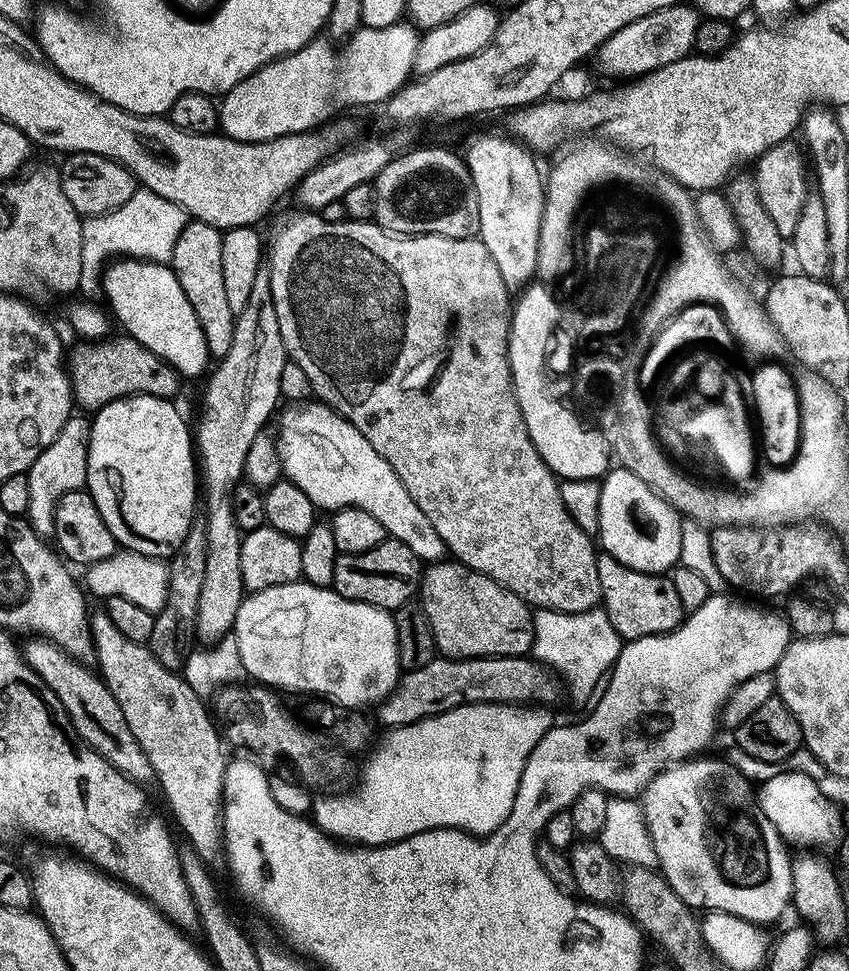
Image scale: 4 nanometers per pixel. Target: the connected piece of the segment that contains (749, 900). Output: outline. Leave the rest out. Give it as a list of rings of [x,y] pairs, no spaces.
[[[700,754],[695,758],[681,760],[668,765],[667,768],[661,768],[653,776],[652,781],[645,786],[642,795],[639,797],[638,803],[644,813],[645,826],[649,830],[650,842],[653,843],[658,872],[672,887],[674,894],[678,894],[678,898],[682,898],[682,902],[686,902],[688,907],[693,910],[704,908],[703,910],[708,912],[725,912],[726,914],[734,914],[743,920],[748,920],[752,924],[769,926],[768,924],[774,923],[784,911],[789,911],[792,903],[792,856],[790,852],[787,852],[789,849],[786,847],[784,837],[772,825],[770,818],[766,818],[764,813],[760,811],[757,801],[754,799],[754,788],[749,777],[743,771],[740,773],[734,765],[727,764],[724,760],[715,760],[714,757],[708,755]]]

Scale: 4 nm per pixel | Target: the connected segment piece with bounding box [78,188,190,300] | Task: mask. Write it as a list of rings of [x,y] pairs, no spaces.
[[[138,188],[130,201],[116,211],[108,212],[105,216],[85,217],[79,293],[85,299],[95,299],[102,290],[106,263],[115,258],[150,260],[158,264],[171,263],[174,245],[189,220],[188,214],[176,203],[168,202],[145,188]]]

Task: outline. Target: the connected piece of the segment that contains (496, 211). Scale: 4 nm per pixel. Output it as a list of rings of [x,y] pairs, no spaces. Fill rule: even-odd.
[[[488,132],[485,136],[472,136],[464,144],[462,159],[468,166],[468,173],[474,186],[474,194],[478,194],[478,222],[480,231],[478,239],[490,250],[490,258],[498,266],[504,276],[504,283],[515,285],[516,268],[531,269],[534,264],[534,249],[540,233],[540,215],[544,209],[544,189],[546,187],[542,168],[536,165],[537,157],[511,135],[499,136],[496,132]]]

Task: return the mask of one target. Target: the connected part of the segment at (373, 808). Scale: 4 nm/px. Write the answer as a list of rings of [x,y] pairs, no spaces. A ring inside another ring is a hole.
[[[463,704],[454,710],[446,710],[446,714],[431,716],[430,718],[419,720],[413,724],[407,724],[401,728],[393,728],[387,734],[384,734],[388,736],[382,737],[381,740],[379,737],[375,747],[363,757],[363,760],[365,759],[364,765],[361,768],[359,765],[358,768],[360,785],[353,792],[344,790],[339,794],[332,794],[336,796],[317,795],[312,801],[310,811],[311,819],[314,821],[316,827],[323,830],[328,836],[331,836],[333,840],[347,842],[352,846],[393,844],[395,840],[410,838],[414,834],[422,834],[426,830],[434,830],[435,828],[460,828],[464,832],[471,832],[474,836],[488,836],[494,830],[498,830],[498,826],[502,826],[502,822],[506,822],[506,818],[514,806],[514,798],[518,794],[522,770],[530,758],[531,751],[534,750],[539,740],[554,725],[554,719],[552,719],[551,714],[548,712],[551,711],[544,706],[525,706],[522,704]]]

